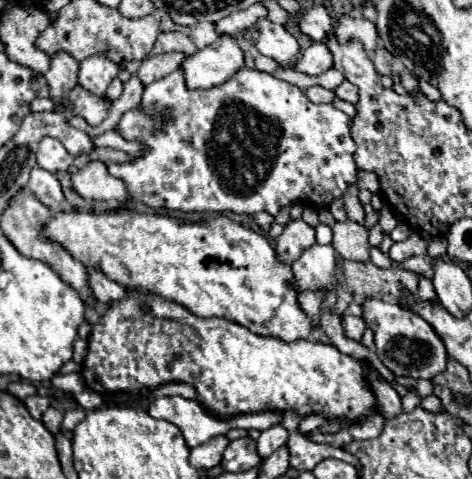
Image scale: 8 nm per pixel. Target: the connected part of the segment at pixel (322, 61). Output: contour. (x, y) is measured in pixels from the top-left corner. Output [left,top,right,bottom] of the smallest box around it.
[297,42,333,76]

